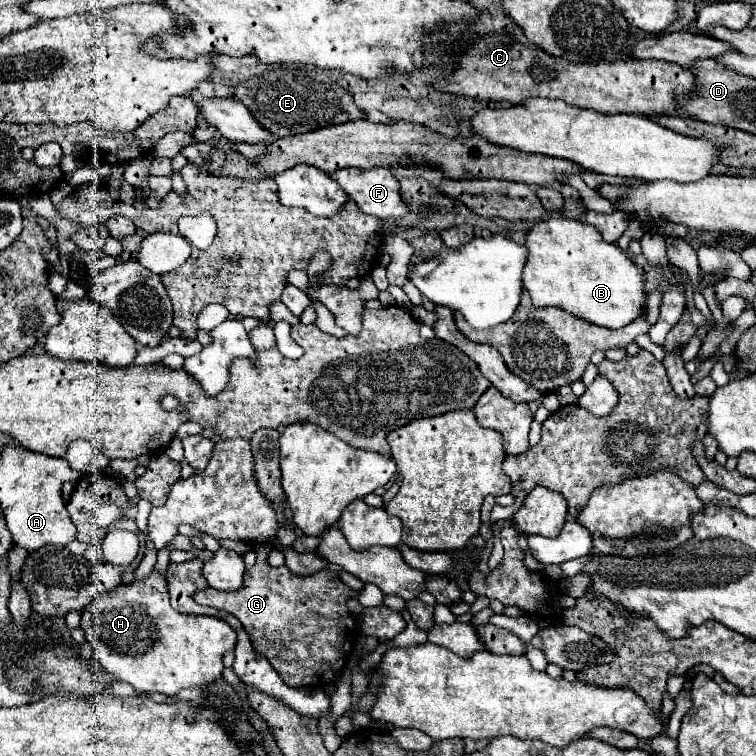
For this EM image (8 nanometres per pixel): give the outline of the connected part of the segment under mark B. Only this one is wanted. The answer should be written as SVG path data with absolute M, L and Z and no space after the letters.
M555 216L547 222L537 222L527 234L525 246L529 250L529 260L523 270L523 286L531 294L535 306L557 306L577 318L603 328L623 328L645 314L645 276L637 270L627 252L623 252L617 244L603 242L595 226L581 224L565 216Z

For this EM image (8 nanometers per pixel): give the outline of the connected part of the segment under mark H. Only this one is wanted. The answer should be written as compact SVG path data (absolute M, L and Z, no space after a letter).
M151 572L133 584L121 584L107 594L91 600L81 612L81 628L105 672L121 682L129 682L139 692L161 692L175 696L183 688L203 688L223 672L223 654L235 648L237 634L223 620L215 616L197 616L175 612L169 604L165 572Z

